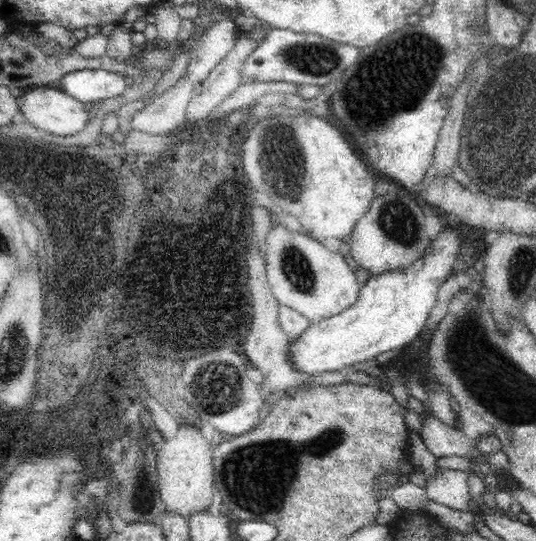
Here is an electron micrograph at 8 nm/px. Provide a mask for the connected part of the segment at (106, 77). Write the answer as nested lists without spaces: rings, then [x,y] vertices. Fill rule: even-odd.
[[[82,69],[63,76],[56,87],[86,106],[116,98],[125,91],[126,84],[123,76],[105,70]]]

